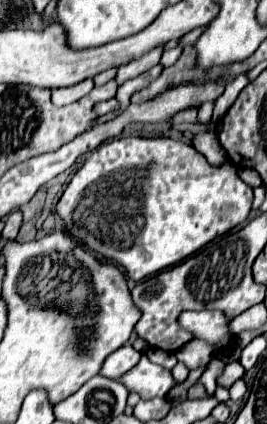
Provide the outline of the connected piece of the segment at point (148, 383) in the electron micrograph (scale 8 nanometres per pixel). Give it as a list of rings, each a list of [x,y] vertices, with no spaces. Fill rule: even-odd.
[[[146,354],[140,358],[140,362],[132,370],[128,370],[124,376],[120,376],[120,382],[128,390],[138,392],[144,400],[150,400],[156,396],[164,398],[168,394],[168,390],[176,384],[172,374],[168,370],[164,370],[162,366],[152,364]]]

